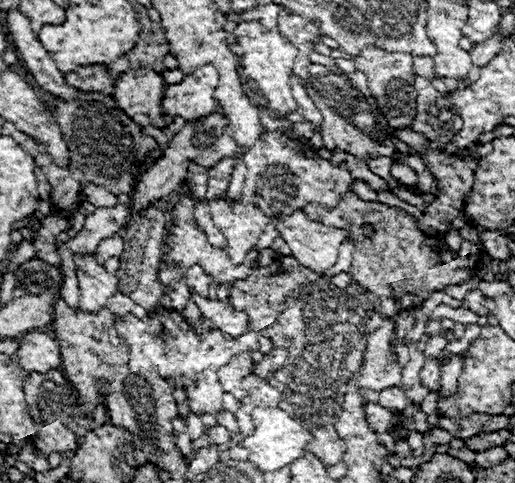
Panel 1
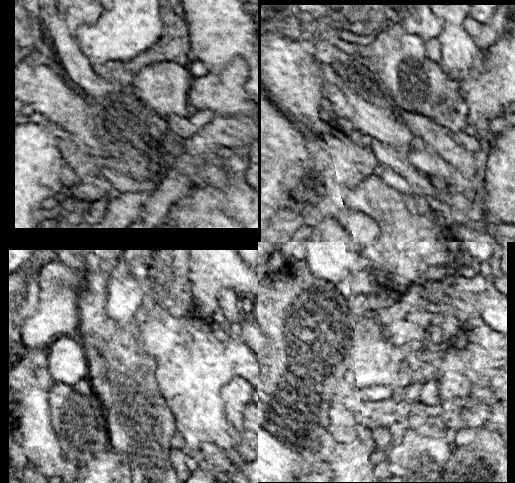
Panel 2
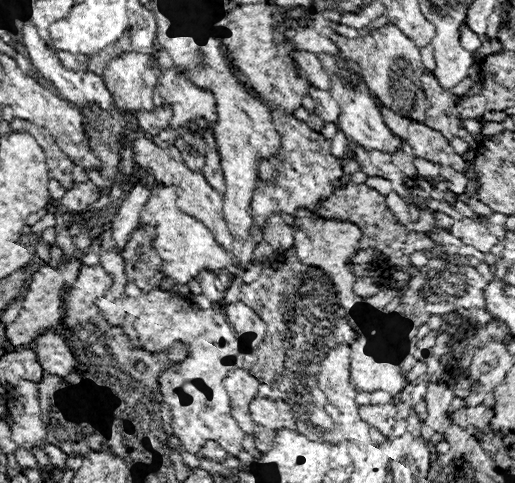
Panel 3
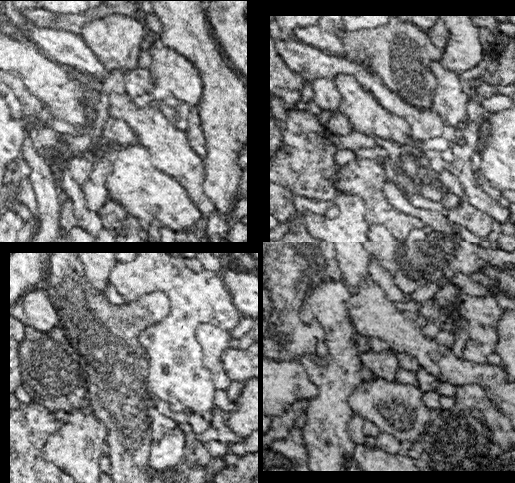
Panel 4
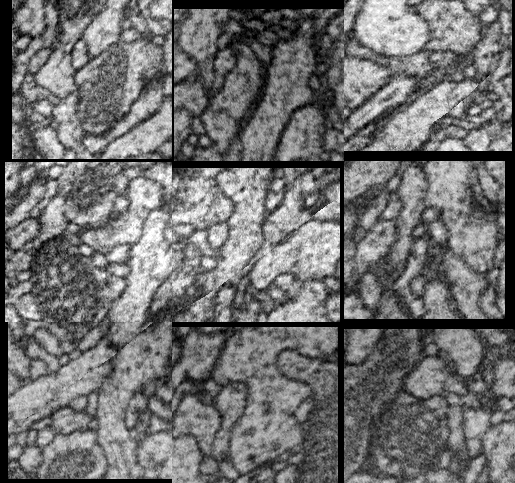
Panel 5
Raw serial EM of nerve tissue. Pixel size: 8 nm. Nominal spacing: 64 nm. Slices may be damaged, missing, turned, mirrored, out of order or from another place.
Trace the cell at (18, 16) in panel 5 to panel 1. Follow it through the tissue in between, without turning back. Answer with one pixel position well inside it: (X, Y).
(484, 18)

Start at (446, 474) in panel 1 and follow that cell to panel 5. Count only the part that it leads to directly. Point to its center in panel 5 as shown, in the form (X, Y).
(70, 460)

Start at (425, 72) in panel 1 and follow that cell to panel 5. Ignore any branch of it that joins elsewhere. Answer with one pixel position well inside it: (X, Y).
(79, 52)

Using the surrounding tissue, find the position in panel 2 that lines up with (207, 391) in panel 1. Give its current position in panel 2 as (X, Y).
(206, 411)

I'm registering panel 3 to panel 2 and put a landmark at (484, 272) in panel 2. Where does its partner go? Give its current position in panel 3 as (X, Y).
(487, 261)

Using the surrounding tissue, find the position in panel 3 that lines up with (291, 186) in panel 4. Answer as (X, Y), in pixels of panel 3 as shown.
(290, 212)

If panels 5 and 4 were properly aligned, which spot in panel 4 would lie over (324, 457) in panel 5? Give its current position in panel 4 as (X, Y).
(123, 402)

